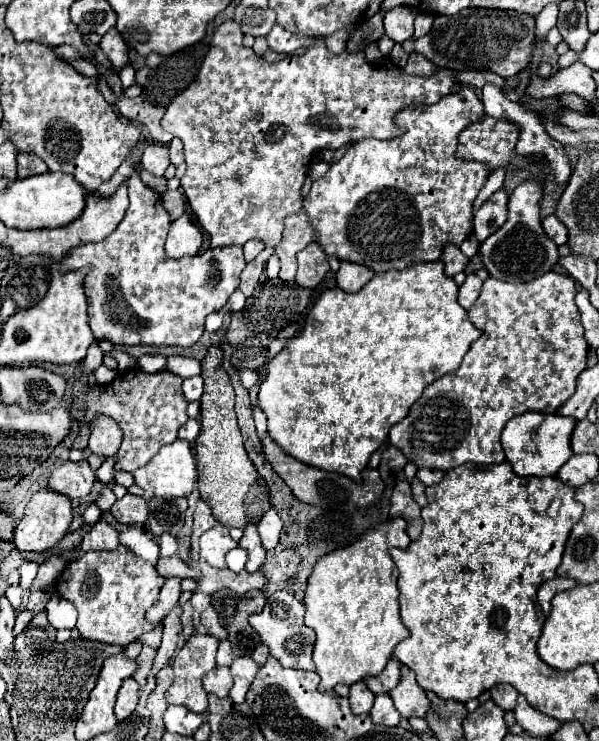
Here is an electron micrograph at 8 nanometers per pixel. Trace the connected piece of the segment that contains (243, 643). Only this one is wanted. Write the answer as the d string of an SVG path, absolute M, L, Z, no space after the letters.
M221 589L211 597L211 605L217 609L219 621L229 633L233 653L237 657L251 655L255 645L259 645L259 635L247 619L265 607L265 595L261 591L253 591L253 595L237 595L231 589Z

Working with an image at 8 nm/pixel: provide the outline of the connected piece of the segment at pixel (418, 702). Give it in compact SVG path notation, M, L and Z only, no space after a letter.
M401 665L401 679L395 689L389 691L397 711L407 719L407 717L423 717L429 709L429 701L425 697L425 691L417 685L415 673L411 673L409 667Z

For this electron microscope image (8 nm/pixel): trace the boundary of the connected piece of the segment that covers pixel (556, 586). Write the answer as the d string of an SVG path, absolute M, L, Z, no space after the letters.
M555 577L555 579L545 581L545 583L539 587L539 591L537 591L537 601L539 601L543 613L549 615L549 611L551 611L551 599L553 599L557 593L561 593L561 591L565 591L565 589L571 589L571 587L575 587L575 585L577 585L577 581L571 579L571 577Z

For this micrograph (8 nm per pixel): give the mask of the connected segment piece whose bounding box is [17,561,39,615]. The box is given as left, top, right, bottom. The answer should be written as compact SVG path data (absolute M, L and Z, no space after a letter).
M23 563L21 565L21 569L19 569L20 574L20 586L24 589L24 597L23 603L21 603L21 607L17 609L17 615L21 613L21 611L25 611L25 605L27 605L27 599L29 599L30 592L29 589L35 579L35 575L37 575L37 569L39 569L39 563Z

